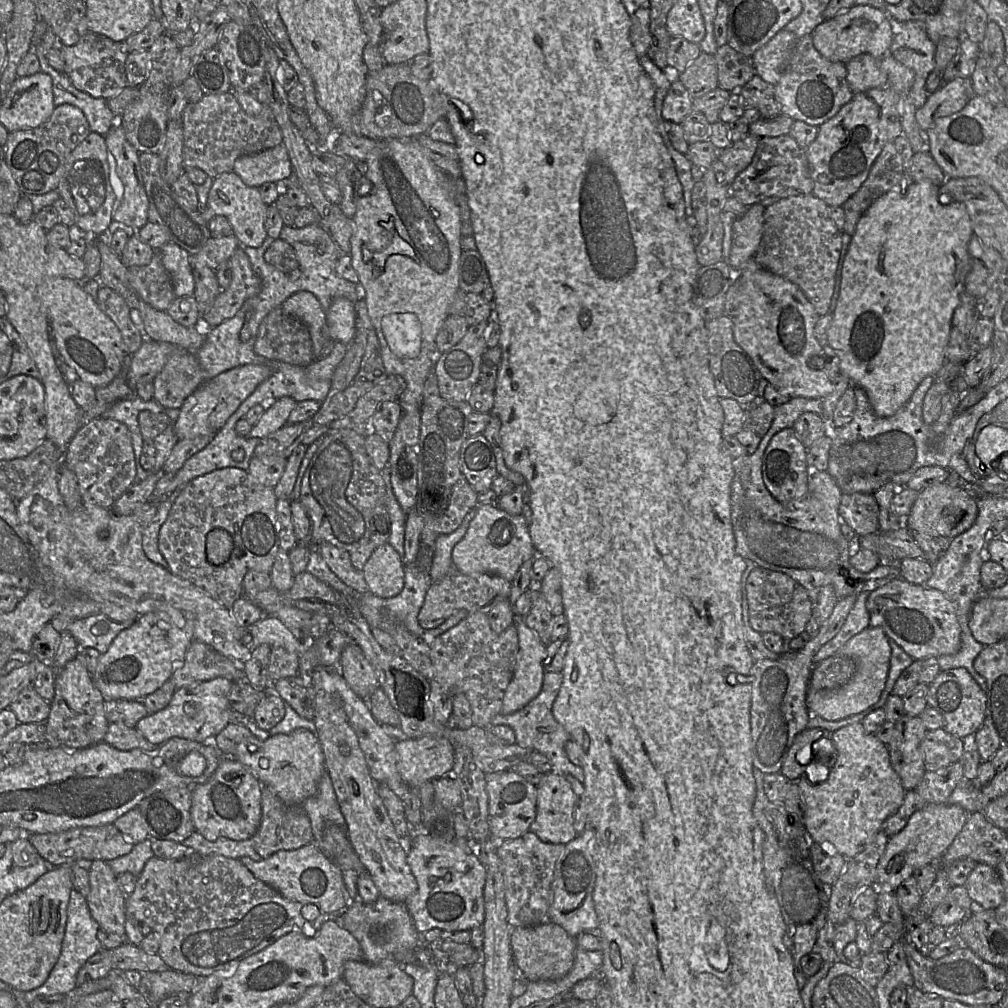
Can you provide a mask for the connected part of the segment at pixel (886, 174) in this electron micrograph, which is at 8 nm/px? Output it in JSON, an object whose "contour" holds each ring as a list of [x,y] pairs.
{"contour":[[[904,135],[898,136],[885,144],[873,163],[867,179],[857,192],[842,205],[845,215],[843,230],[845,233],[850,236],[854,234],[858,220],[878,197],[892,190],[902,191],[909,183],[914,182],[909,177],[909,168],[913,154],[910,142]]]}

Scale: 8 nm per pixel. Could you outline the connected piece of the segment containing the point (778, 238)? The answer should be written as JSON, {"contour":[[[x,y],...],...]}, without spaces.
{"contour":[[[812,194],[783,198],[765,207],[763,233],[752,259],[763,269],[796,284],[816,313],[829,313],[842,247],[842,231],[829,216],[828,205]]]}

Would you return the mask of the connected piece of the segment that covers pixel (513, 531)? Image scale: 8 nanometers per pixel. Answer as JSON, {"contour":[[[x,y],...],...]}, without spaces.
{"contour":[[[481,505],[477,507],[465,536],[454,546],[452,562],[462,574],[492,574],[511,583],[520,566],[534,559],[536,553],[522,514],[510,515],[498,506]]]}

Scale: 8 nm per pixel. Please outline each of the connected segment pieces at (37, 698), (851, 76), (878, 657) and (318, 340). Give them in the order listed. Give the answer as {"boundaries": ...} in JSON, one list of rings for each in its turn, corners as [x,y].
{"boundaries":[[[[30,685],[18,694],[9,709],[14,712],[20,724],[45,723],[50,713],[50,703]]],[[[861,53],[846,63],[846,79],[853,94],[887,86],[887,76],[880,69],[880,58]]],[[[868,627],[853,636],[836,654],[852,658],[856,664],[856,671],[851,679],[833,690],[808,690],[806,705],[812,715],[817,715],[829,721],[838,721],[859,714],[875,705],[886,686],[890,658],[890,638],[881,627]]],[[[294,293],[281,304],[281,308],[284,313],[299,319],[307,326],[315,359],[330,354],[332,342],[327,336],[325,311],[313,293]]]]}

